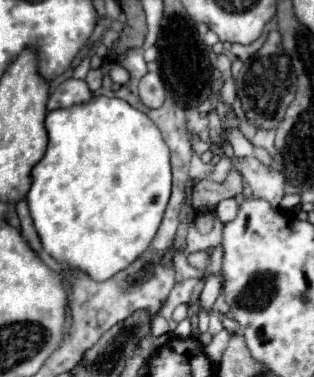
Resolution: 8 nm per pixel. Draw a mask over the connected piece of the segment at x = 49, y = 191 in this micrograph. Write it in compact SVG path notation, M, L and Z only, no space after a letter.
M95 96L91 98L89 102L85 104L77 104L77 106L71 106L71 108L59 108L59 110L53 110L47 114L45 118L45 128L47 128L47 134L49 134L49 146L47 146L47 152L45 156L41 158L41 162L33 168L31 176L33 176L33 186L27 194L27 204L29 204L29 212L33 216L33 222L35 222L35 228L37 228L37 234L41 238L41 244L43 244L43 252L47 252L49 256L53 256L59 264L63 266L69 266L69 268L77 268L81 272L85 272L91 280L107 280L111 278L113 274L121 272L123 268L127 268L141 252L145 252L145 248L151 244L159 224L161 224L161 218L163 218L163 212L165 212L165 206L169 202L169 196L171 196L171 166L169 166L169 148L159 132L159 128L139 110L135 110L131 104L127 104L125 100L119 100L119 98L107 98L107 96Z

